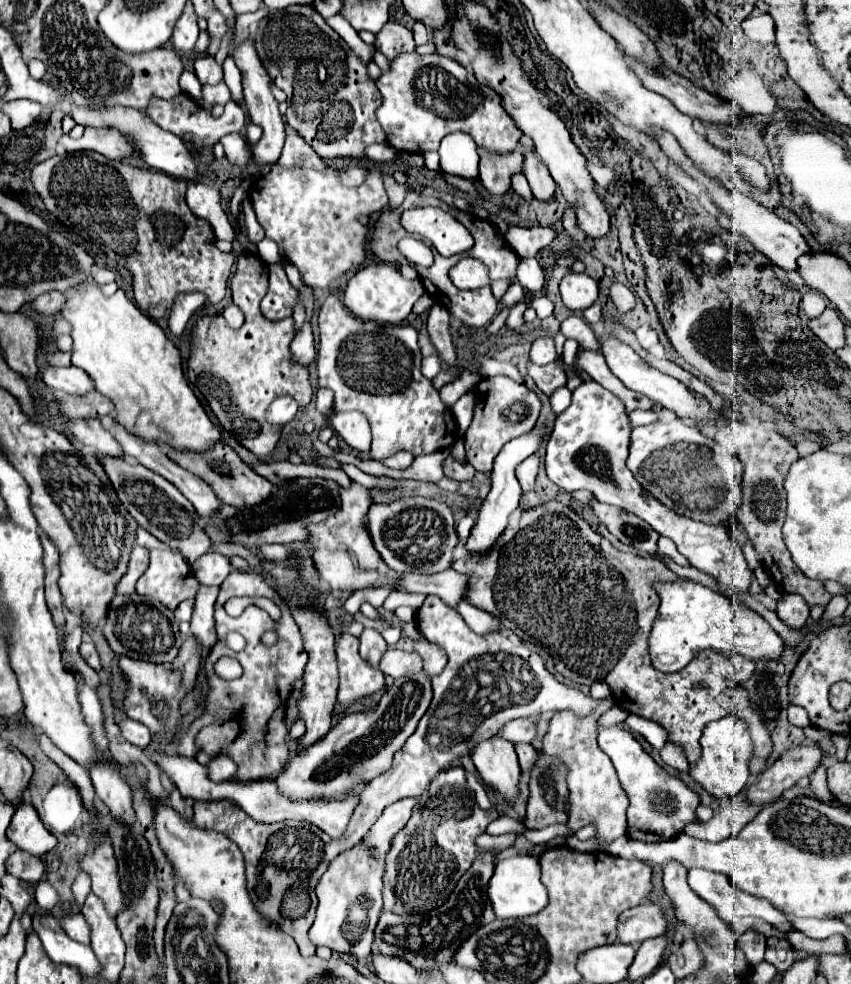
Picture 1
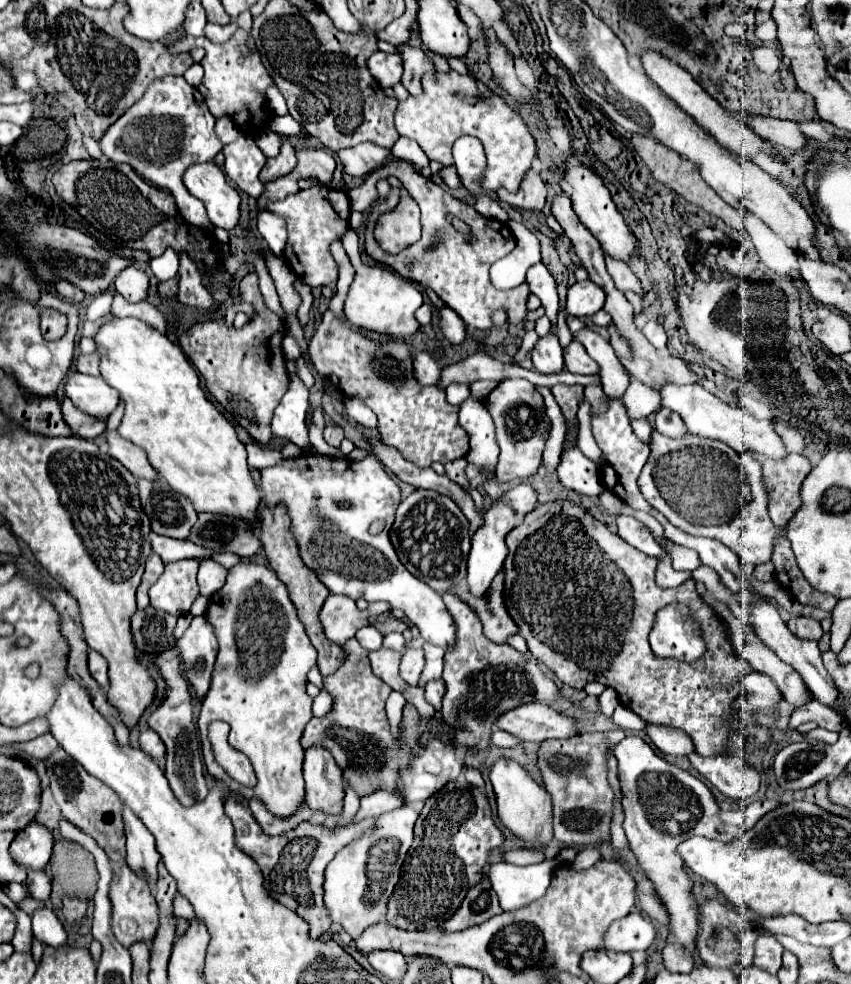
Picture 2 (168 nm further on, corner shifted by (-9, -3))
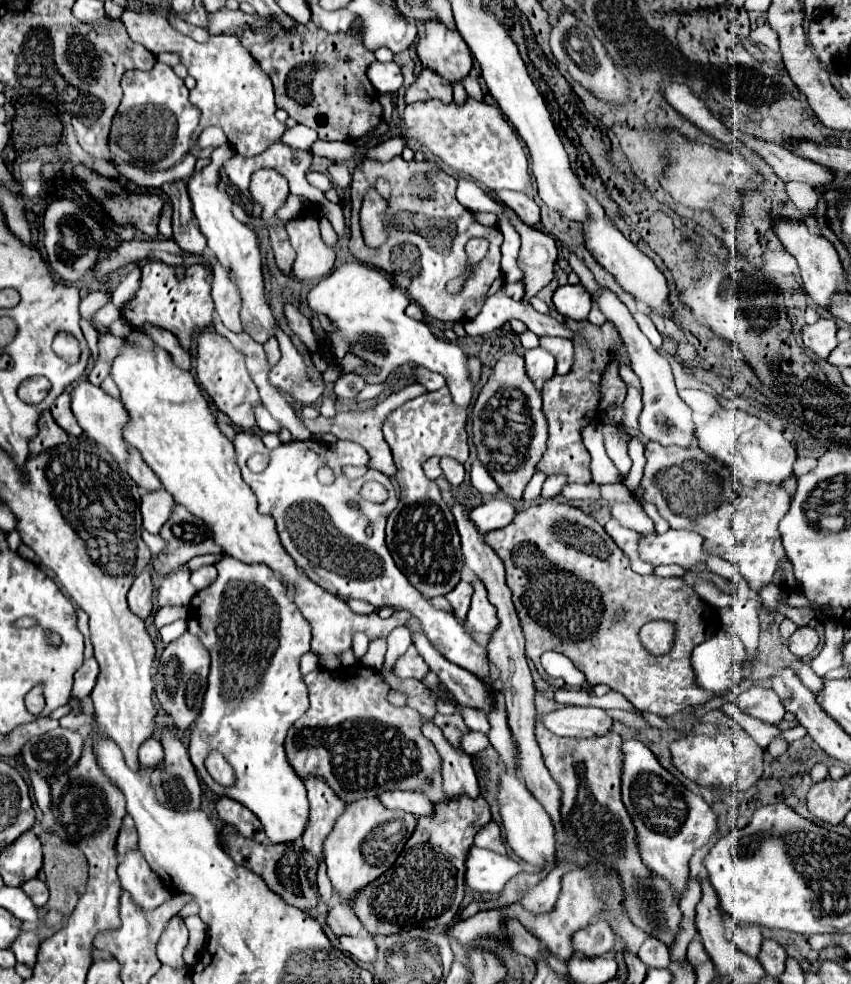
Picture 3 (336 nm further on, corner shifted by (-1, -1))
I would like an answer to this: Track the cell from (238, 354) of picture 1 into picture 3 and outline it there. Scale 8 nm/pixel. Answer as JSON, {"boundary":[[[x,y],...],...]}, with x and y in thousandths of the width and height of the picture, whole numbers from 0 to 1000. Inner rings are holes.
{"boundary":[[[242,334],[242,338],[237,336],[230,345],[230,381],[254,414],[266,420],[277,434],[287,438],[296,438],[301,434],[298,414],[308,412],[308,405],[294,383],[294,377],[289,375],[289,365],[268,345],[259,342],[249,334]]]}

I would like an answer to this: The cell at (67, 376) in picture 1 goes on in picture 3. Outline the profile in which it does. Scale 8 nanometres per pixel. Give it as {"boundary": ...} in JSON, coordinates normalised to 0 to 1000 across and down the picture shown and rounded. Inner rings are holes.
{"boundary":[[[94,385],[87,389],[87,393],[82,395],[82,403],[85,403],[85,420],[92,426],[92,432],[99,436],[99,440],[113,450],[122,452],[139,471],[146,471],[150,466],[150,458],[143,446],[143,434],[150,428],[150,420],[146,418],[141,405],[129,403],[125,397],[120,397],[118,393],[108,391],[101,385]]]}

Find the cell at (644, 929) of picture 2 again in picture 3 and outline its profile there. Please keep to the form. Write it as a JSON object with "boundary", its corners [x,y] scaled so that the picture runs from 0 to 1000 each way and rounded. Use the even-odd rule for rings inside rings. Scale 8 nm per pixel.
{"boundary":[[[710,934],[682,944],[675,950],[675,964],[689,973],[703,973],[719,966],[724,960],[724,946]]]}

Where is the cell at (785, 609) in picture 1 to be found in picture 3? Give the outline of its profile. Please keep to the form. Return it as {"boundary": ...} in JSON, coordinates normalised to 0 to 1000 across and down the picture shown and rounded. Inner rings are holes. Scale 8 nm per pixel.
{"boundary":[[[949,635],[938,637],[926,649],[926,658],[928,658],[931,666],[942,668],[942,670],[954,666],[959,655],[961,655],[961,643],[954,637],[949,637]]]}

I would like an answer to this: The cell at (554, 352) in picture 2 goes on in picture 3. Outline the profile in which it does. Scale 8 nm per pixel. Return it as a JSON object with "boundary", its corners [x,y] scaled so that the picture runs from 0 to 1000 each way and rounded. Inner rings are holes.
{"boundary":[[[630,353],[630,355],[620,355],[616,359],[618,365],[618,379],[620,383],[627,385],[646,385],[651,381],[651,373],[653,373],[653,365],[646,357],[642,357],[639,353]]]}

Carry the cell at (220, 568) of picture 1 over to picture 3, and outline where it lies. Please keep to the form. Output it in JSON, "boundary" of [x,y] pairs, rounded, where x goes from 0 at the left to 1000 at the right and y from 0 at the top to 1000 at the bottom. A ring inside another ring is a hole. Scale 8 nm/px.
{"boundary":[[[240,574],[230,580],[226,580],[226,595],[237,601],[242,597],[247,597],[254,590],[254,576],[251,574]]]}

